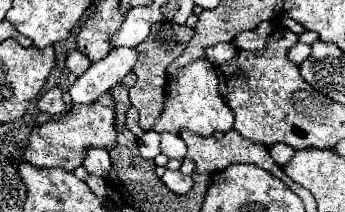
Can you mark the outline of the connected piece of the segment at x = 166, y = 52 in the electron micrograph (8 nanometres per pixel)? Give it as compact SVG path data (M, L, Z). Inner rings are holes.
M156 22L156 24L152 24L148 38L140 46L136 46L138 62L134 64L134 74L138 76L138 80L130 88L130 104L140 112L140 126L144 130L150 130L160 116L162 102L164 102L166 68L174 58L178 58L182 54L182 50L186 48L192 34L194 34L194 30L188 26L180 26L180 24L172 24L172 22Z

